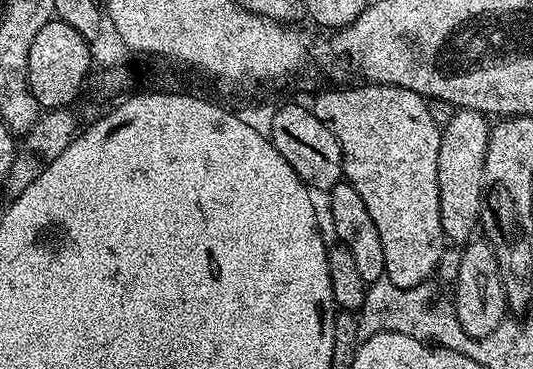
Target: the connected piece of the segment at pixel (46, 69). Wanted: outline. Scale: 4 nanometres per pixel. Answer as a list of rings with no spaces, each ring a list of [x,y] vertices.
[[[59,18],[50,19],[41,25],[33,45],[29,45],[29,89],[40,108],[70,108],[79,95],[87,74],[93,71],[91,43],[77,29],[65,25]]]

